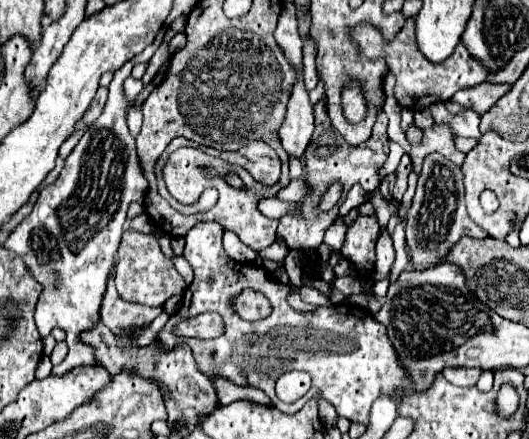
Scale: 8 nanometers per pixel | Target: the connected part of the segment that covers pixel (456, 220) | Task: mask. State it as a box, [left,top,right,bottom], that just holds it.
[406,153,486,269]

